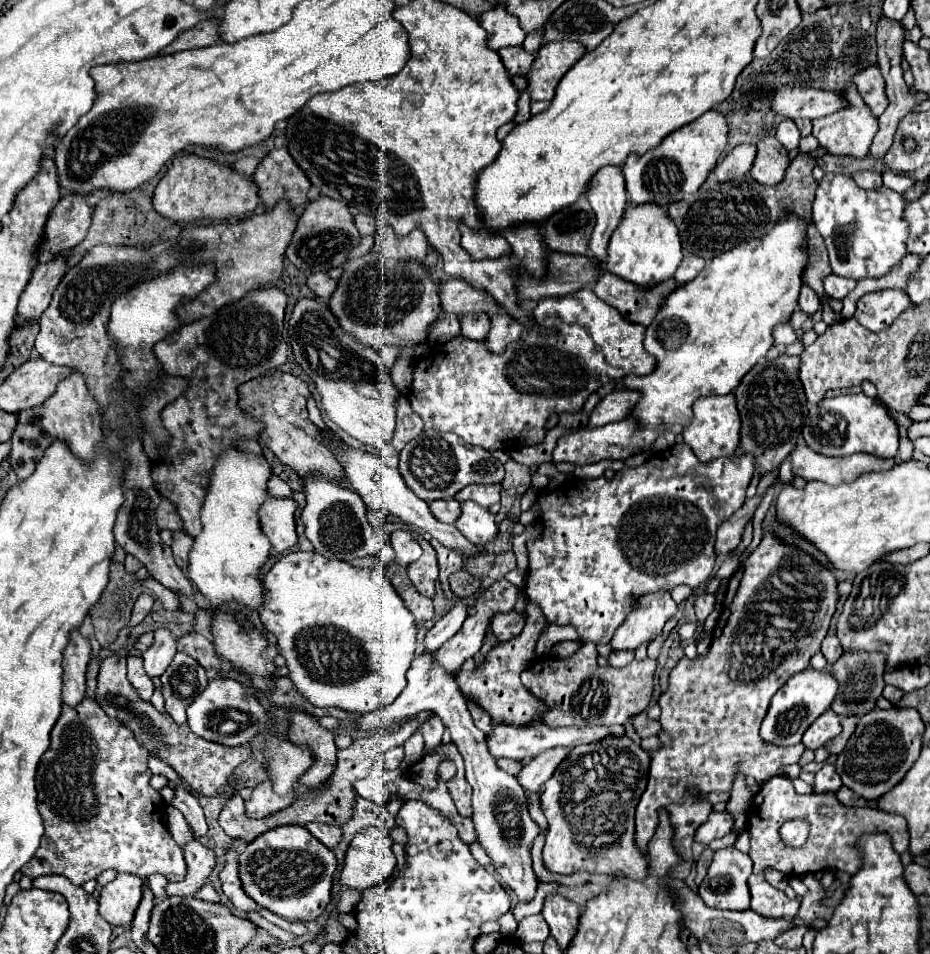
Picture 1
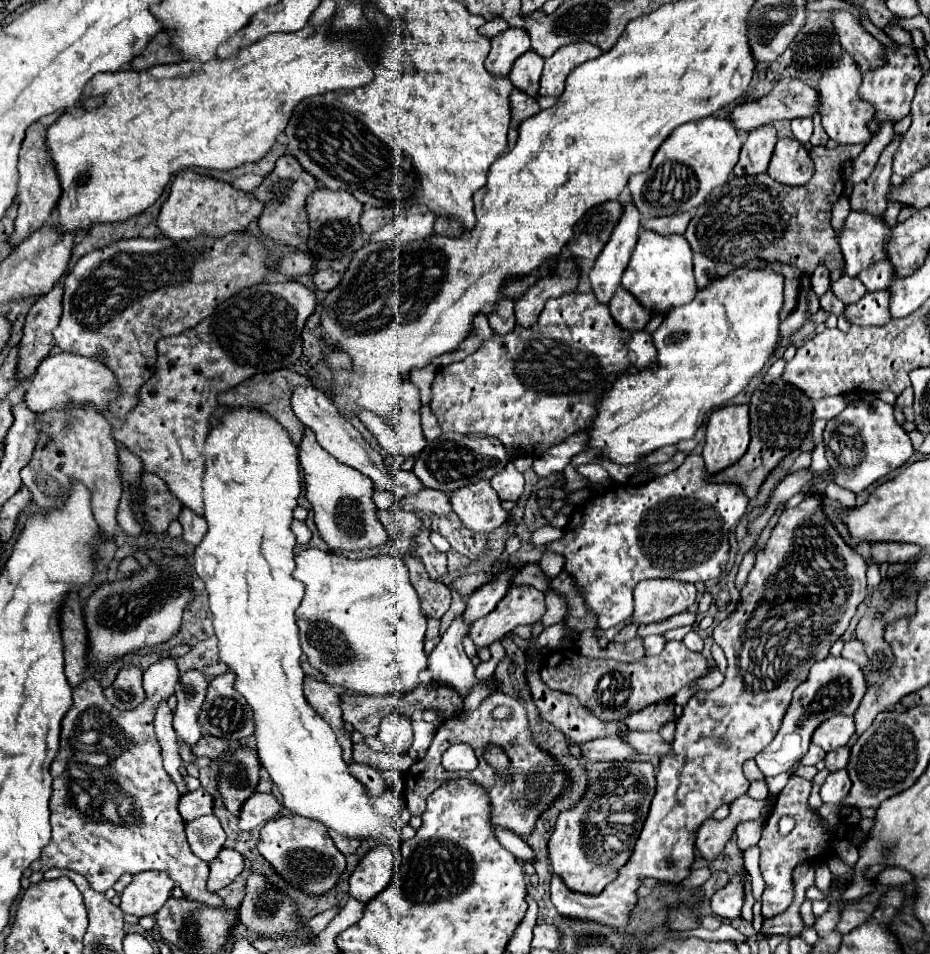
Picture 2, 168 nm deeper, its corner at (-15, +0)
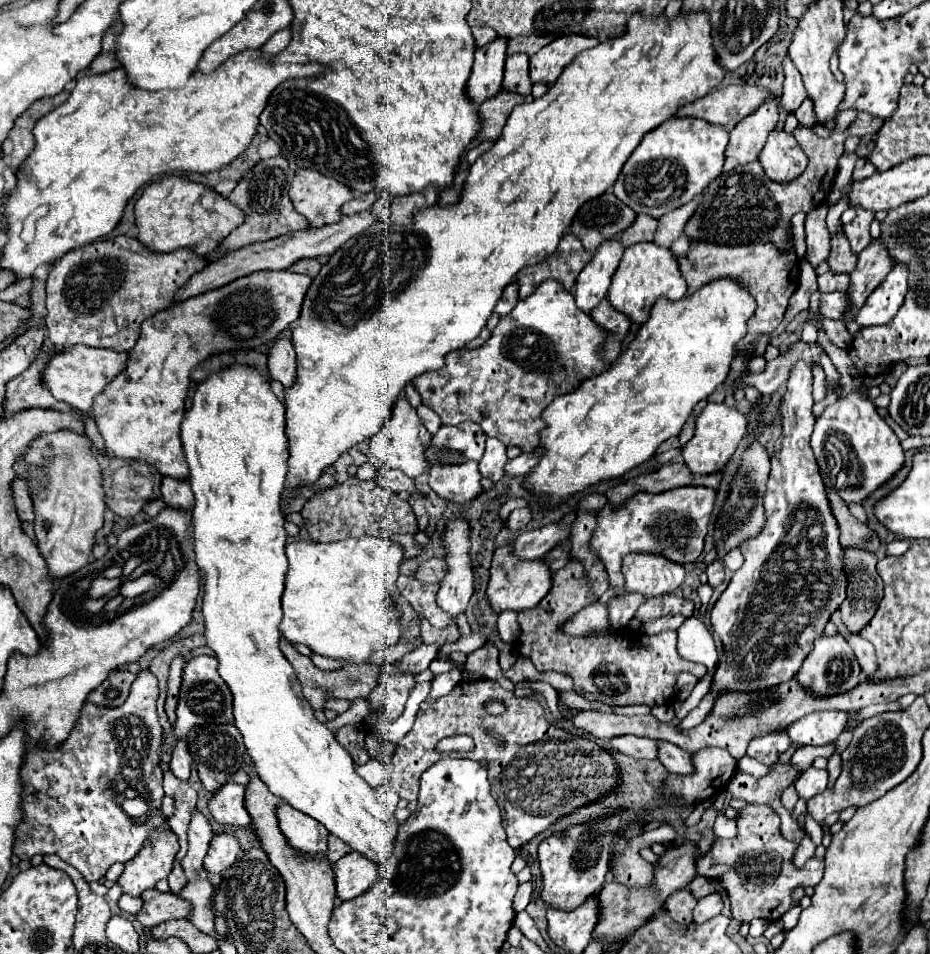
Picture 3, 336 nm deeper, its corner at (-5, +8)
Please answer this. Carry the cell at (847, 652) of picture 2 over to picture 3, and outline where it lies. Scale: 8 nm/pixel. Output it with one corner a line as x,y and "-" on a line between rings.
852,634
852,636
848,638
848,644
852,646
852,650
854,650
854,654
856,654
856,658
858,658
860,666
862,666
862,672
864,672
866,676
878,670
876,652
874,652
874,646
872,646
868,640
864,640
864,638
858,636
858,634

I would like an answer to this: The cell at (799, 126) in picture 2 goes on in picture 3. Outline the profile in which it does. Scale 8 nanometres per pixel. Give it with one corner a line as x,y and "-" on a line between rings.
790,56
784,58
782,66
784,66
784,90
780,96
780,104
786,112
796,112
808,94
802,84
802,76
798,76
798,70
794,68

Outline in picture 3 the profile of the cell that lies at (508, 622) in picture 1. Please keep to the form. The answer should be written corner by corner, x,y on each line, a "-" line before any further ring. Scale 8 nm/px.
502,612
498,616
498,632
500,632
500,638
502,642
506,644
514,644
520,636
520,626
518,626
518,620
516,620
516,612

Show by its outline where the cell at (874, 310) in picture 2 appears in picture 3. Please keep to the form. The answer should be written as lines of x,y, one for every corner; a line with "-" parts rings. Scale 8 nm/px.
832,292
832,294
822,294
820,298
820,308
818,312
824,318
832,318
832,320
840,320
844,316
848,308
848,298
844,292

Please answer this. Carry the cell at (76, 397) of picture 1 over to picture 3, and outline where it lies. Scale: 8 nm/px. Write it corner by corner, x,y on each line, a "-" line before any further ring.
70,430
42,434
14,468
30,484
36,512
36,546
48,564
50,576
56,580
86,566
92,556
94,534
102,528
106,510
100,464
90,438

